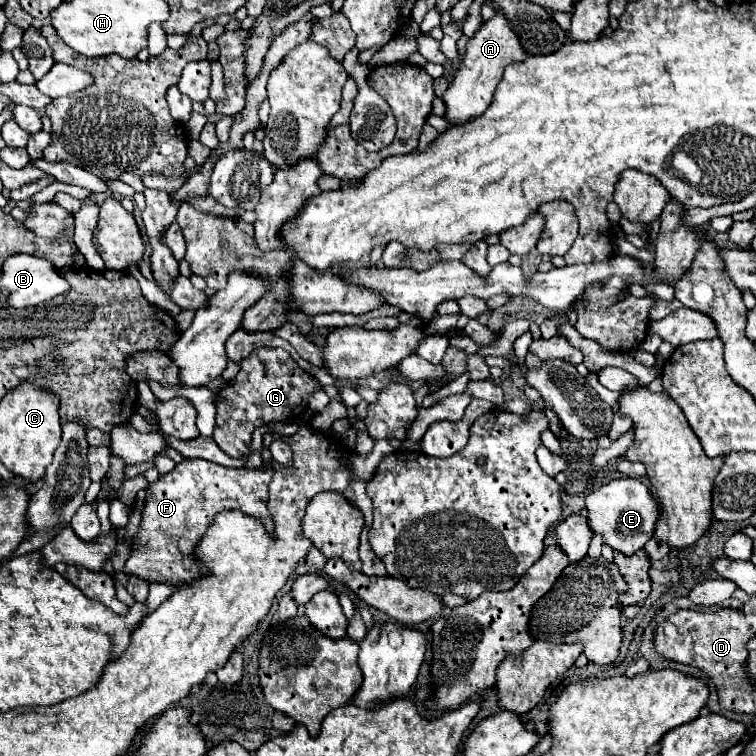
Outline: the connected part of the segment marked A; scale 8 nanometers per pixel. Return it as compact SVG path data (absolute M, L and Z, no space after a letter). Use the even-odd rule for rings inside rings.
M496 12L494 18L484 22L476 34L468 40L466 54L460 62L460 68L450 82L450 88L444 92L444 102L446 102L446 118L450 124L460 124L468 122L476 116L480 116L492 102L494 90L498 82L502 80L504 68L514 62L526 60L526 50L522 50L522 42L518 40L518 34L514 28L510 28L510 22L502 16L502 12Z

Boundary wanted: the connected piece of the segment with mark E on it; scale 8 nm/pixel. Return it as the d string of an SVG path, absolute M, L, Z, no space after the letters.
M618 478L606 486L590 490L586 496L586 508L590 528L604 536L604 544L624 554L634 554L636 550L644 548L644 544L654 536L660 516L658 498L640 478Z

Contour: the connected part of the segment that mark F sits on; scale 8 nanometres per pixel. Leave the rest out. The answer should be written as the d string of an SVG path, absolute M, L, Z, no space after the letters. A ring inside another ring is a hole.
M182 460L176 468L158 482L150 484L146 494L146 508L142 514L140 530L134 540L134 550L126 560L124 572L136 574L146 582L182 584L210 574L210 570L196 558L196 546L214 522L214 514L224 510L240 510L258 518L270 536L274 524L266 510L268 484L274 476L272 468L224 468L208 460Z

